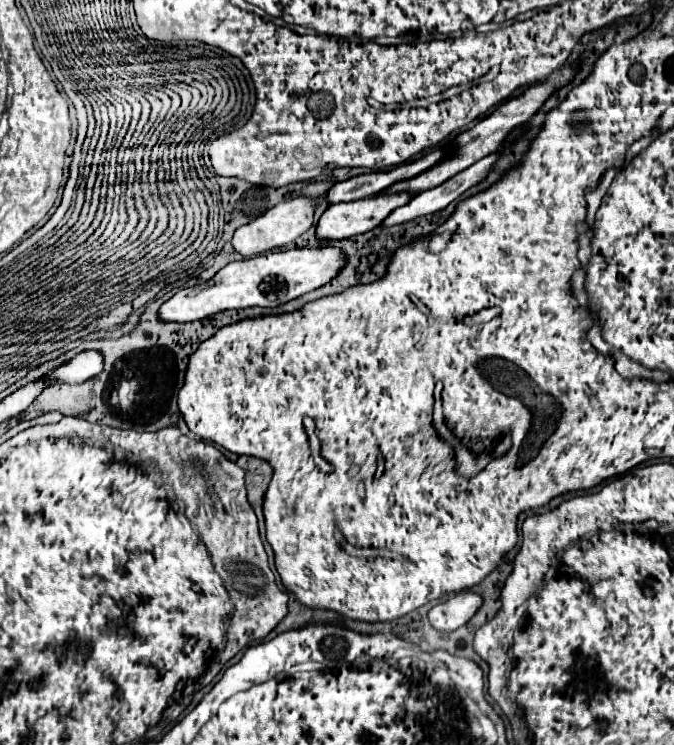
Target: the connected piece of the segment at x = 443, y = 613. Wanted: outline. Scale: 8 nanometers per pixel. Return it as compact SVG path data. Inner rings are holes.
M471 591L457 593L455 597L447 599L445 603L435 605L429 611L429 621L439 631L455 631L469 623L469 619L477 613L483 605L483 597Z

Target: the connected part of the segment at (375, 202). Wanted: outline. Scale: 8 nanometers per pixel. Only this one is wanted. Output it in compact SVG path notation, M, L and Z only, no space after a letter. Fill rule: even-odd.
M377 193L373 197L331 205L317 223L317 237L347 239L375 229L393 209L409 203L415 195L417 193Z

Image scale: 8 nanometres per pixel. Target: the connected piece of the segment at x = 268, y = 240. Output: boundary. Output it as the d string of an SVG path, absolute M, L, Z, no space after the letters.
M295 197L295 199L289 199L289 201L275 205L265 215L257 217L255 221L251 221L235 231L235 237L231 241L235 251L241 253L243 257L253 257L253 255L265 253L269 249L289 245L291 241L301 237L313 225L313 215L315 215L315 209L319 203L321 203L319 197Z

